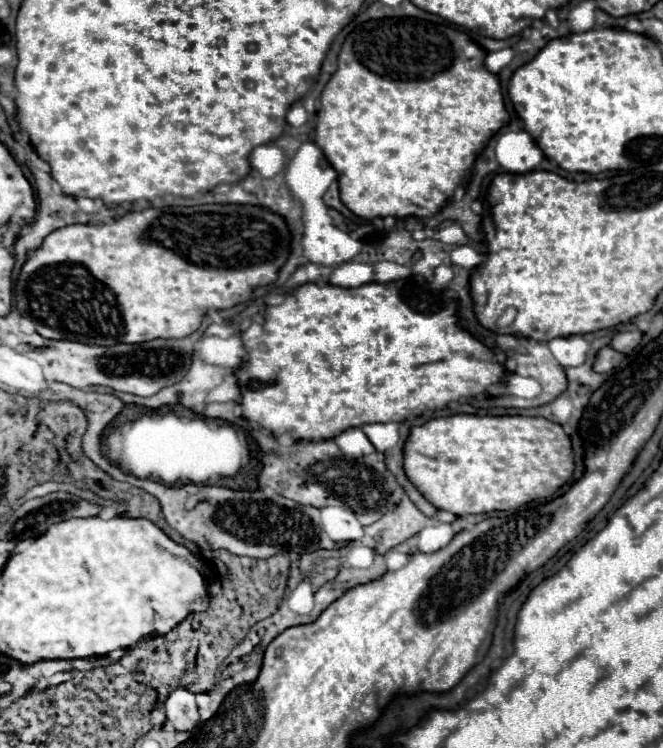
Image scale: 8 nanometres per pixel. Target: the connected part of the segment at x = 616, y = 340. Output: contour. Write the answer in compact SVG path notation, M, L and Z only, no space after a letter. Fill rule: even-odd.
M625 331L625 333L617 333L611 339L609 347L613 347L615 351L627 355L627 353L631 353L637 347L639 341L641 341L641 331Z

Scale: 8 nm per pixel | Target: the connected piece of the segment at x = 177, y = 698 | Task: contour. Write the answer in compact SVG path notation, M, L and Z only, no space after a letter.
M183 687L175 689L165 701L165 709L167 709L167 721L177 731L195 729L195 725L199 723L195 693L191 693L189 689L183 689Z

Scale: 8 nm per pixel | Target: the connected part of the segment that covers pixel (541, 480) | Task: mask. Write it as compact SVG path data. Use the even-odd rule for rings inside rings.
M457 413L411 427L403 447L403 471L417 491L439 511L449 511L453 515L513 511L531 501L551 497L573 475L573 453L571 441L561 425L543 417Z

